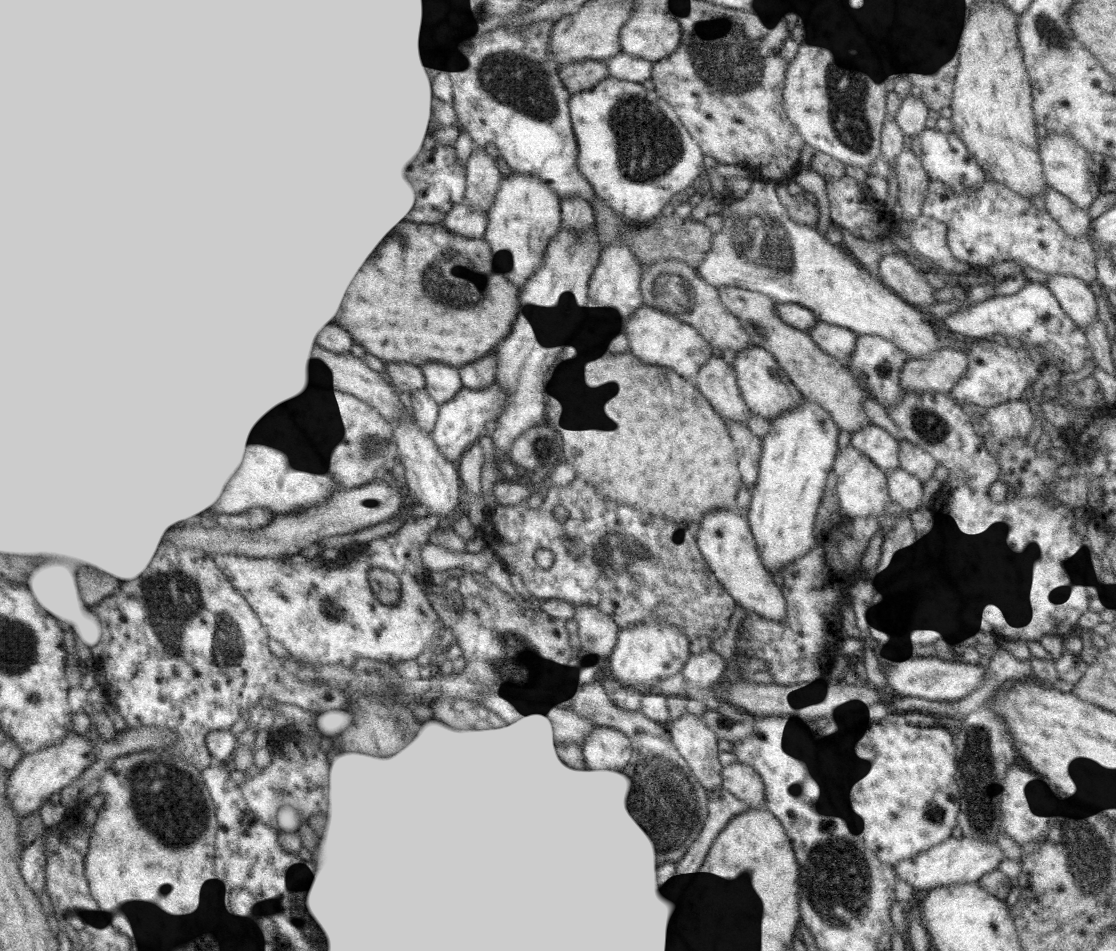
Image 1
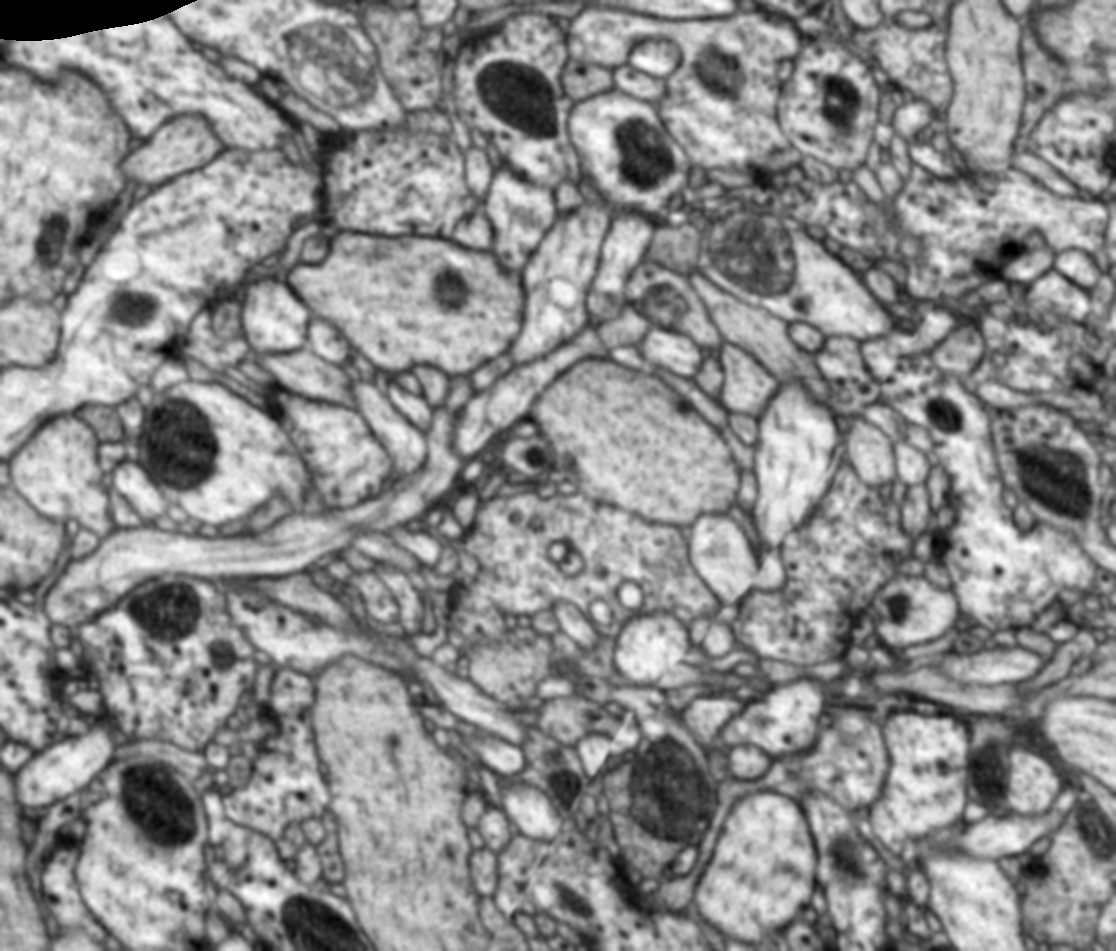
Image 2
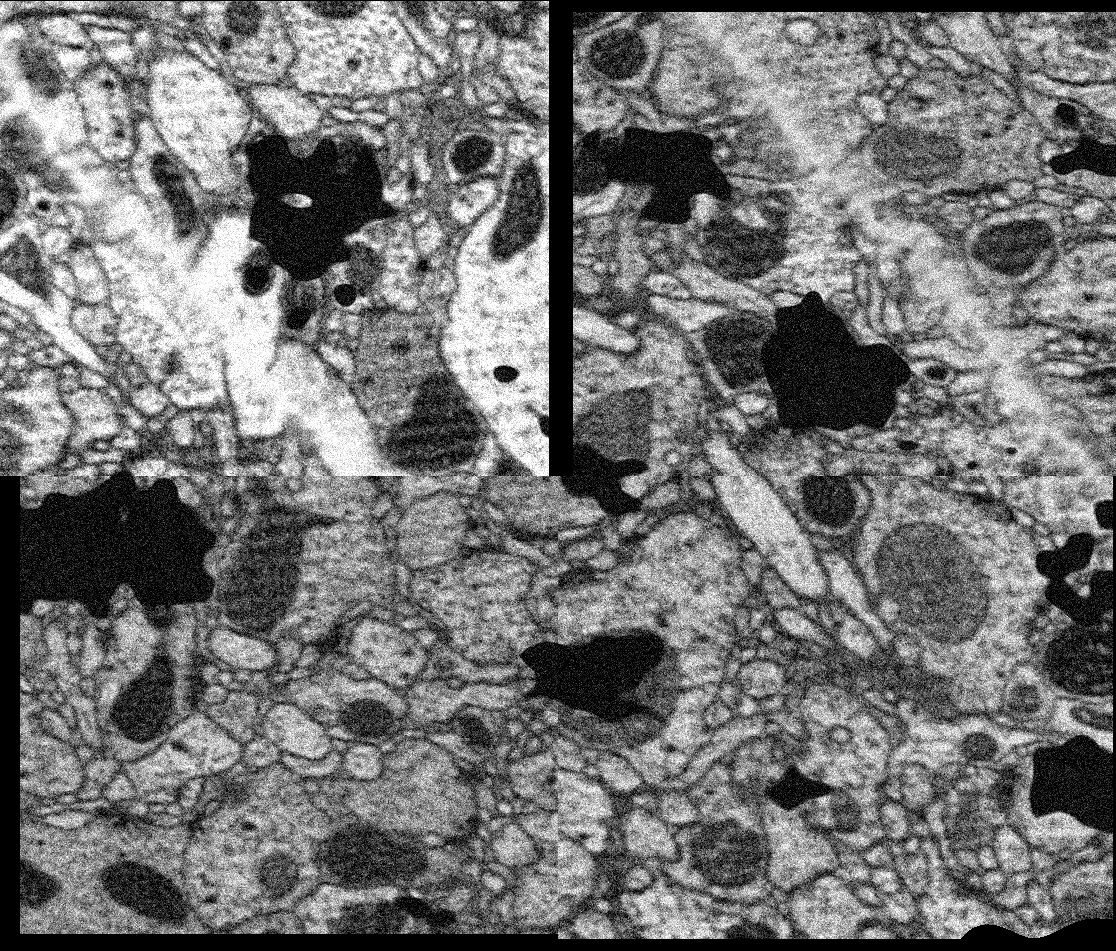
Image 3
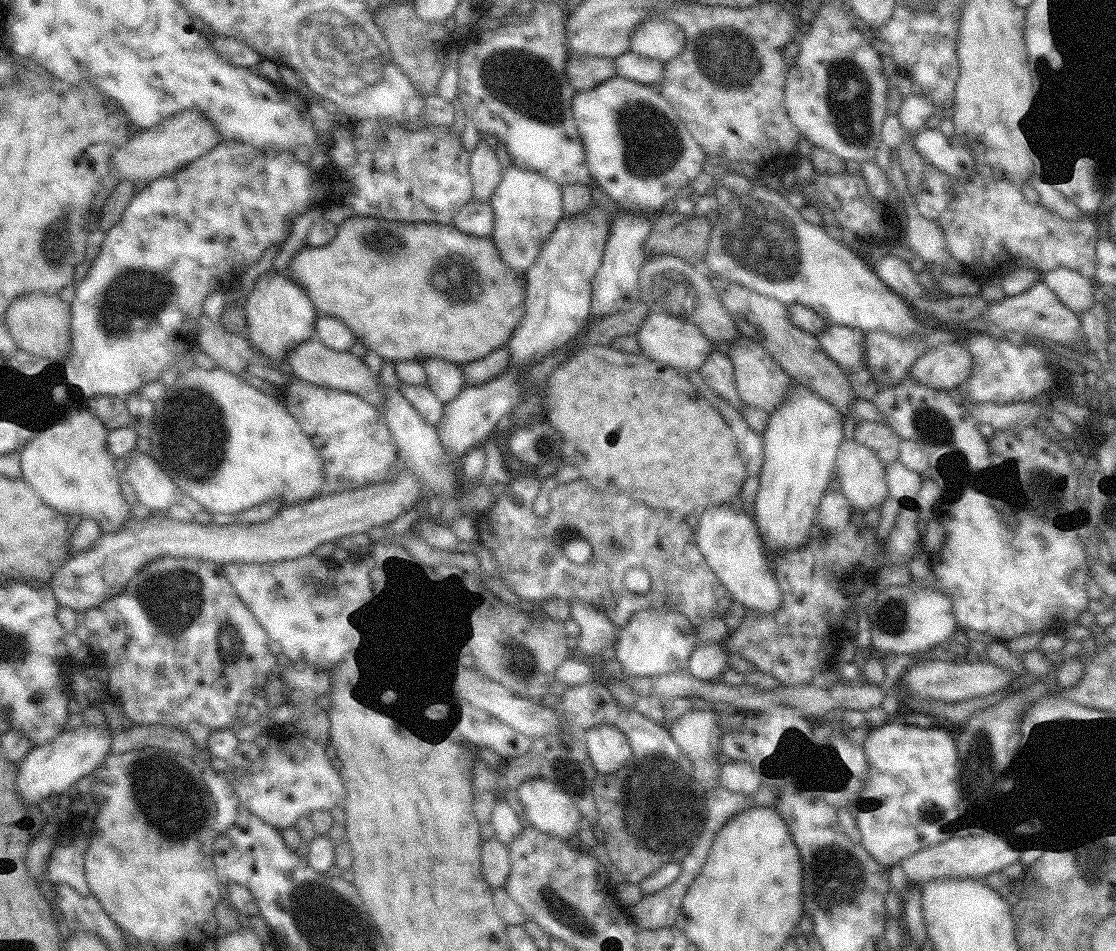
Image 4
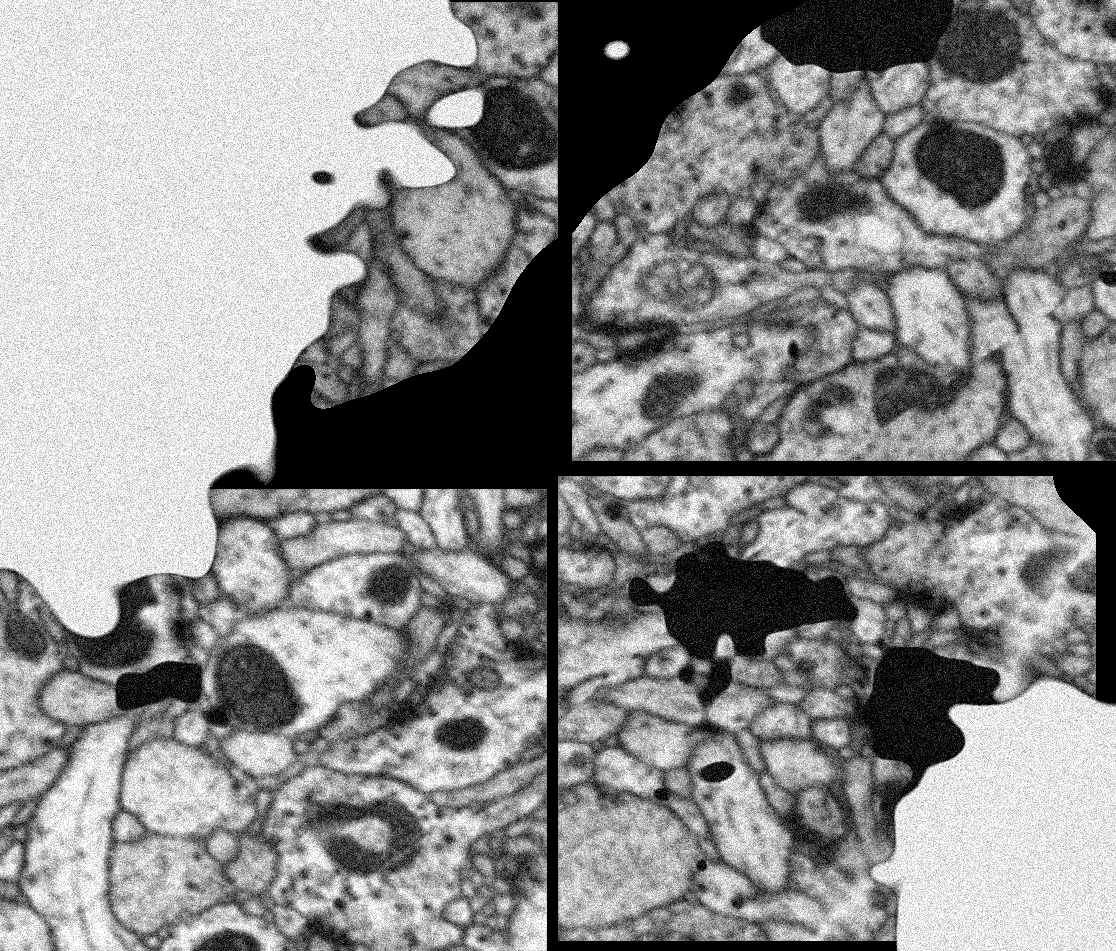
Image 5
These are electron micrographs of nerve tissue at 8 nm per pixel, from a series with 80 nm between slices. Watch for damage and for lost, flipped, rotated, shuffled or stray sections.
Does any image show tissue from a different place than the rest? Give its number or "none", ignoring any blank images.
3

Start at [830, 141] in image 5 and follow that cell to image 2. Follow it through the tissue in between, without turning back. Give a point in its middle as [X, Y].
[720, 105]

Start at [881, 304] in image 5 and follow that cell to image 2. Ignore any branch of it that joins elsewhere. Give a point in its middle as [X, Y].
[478, 172]

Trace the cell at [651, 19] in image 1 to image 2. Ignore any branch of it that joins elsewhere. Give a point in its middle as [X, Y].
[658, 58]

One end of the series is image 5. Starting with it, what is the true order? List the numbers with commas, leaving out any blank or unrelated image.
5, 1, 4, 2

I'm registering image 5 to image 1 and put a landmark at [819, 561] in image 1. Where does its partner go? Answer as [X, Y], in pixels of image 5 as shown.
[804, 841]

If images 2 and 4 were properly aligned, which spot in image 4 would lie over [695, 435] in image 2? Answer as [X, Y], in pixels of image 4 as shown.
[704, 422]

